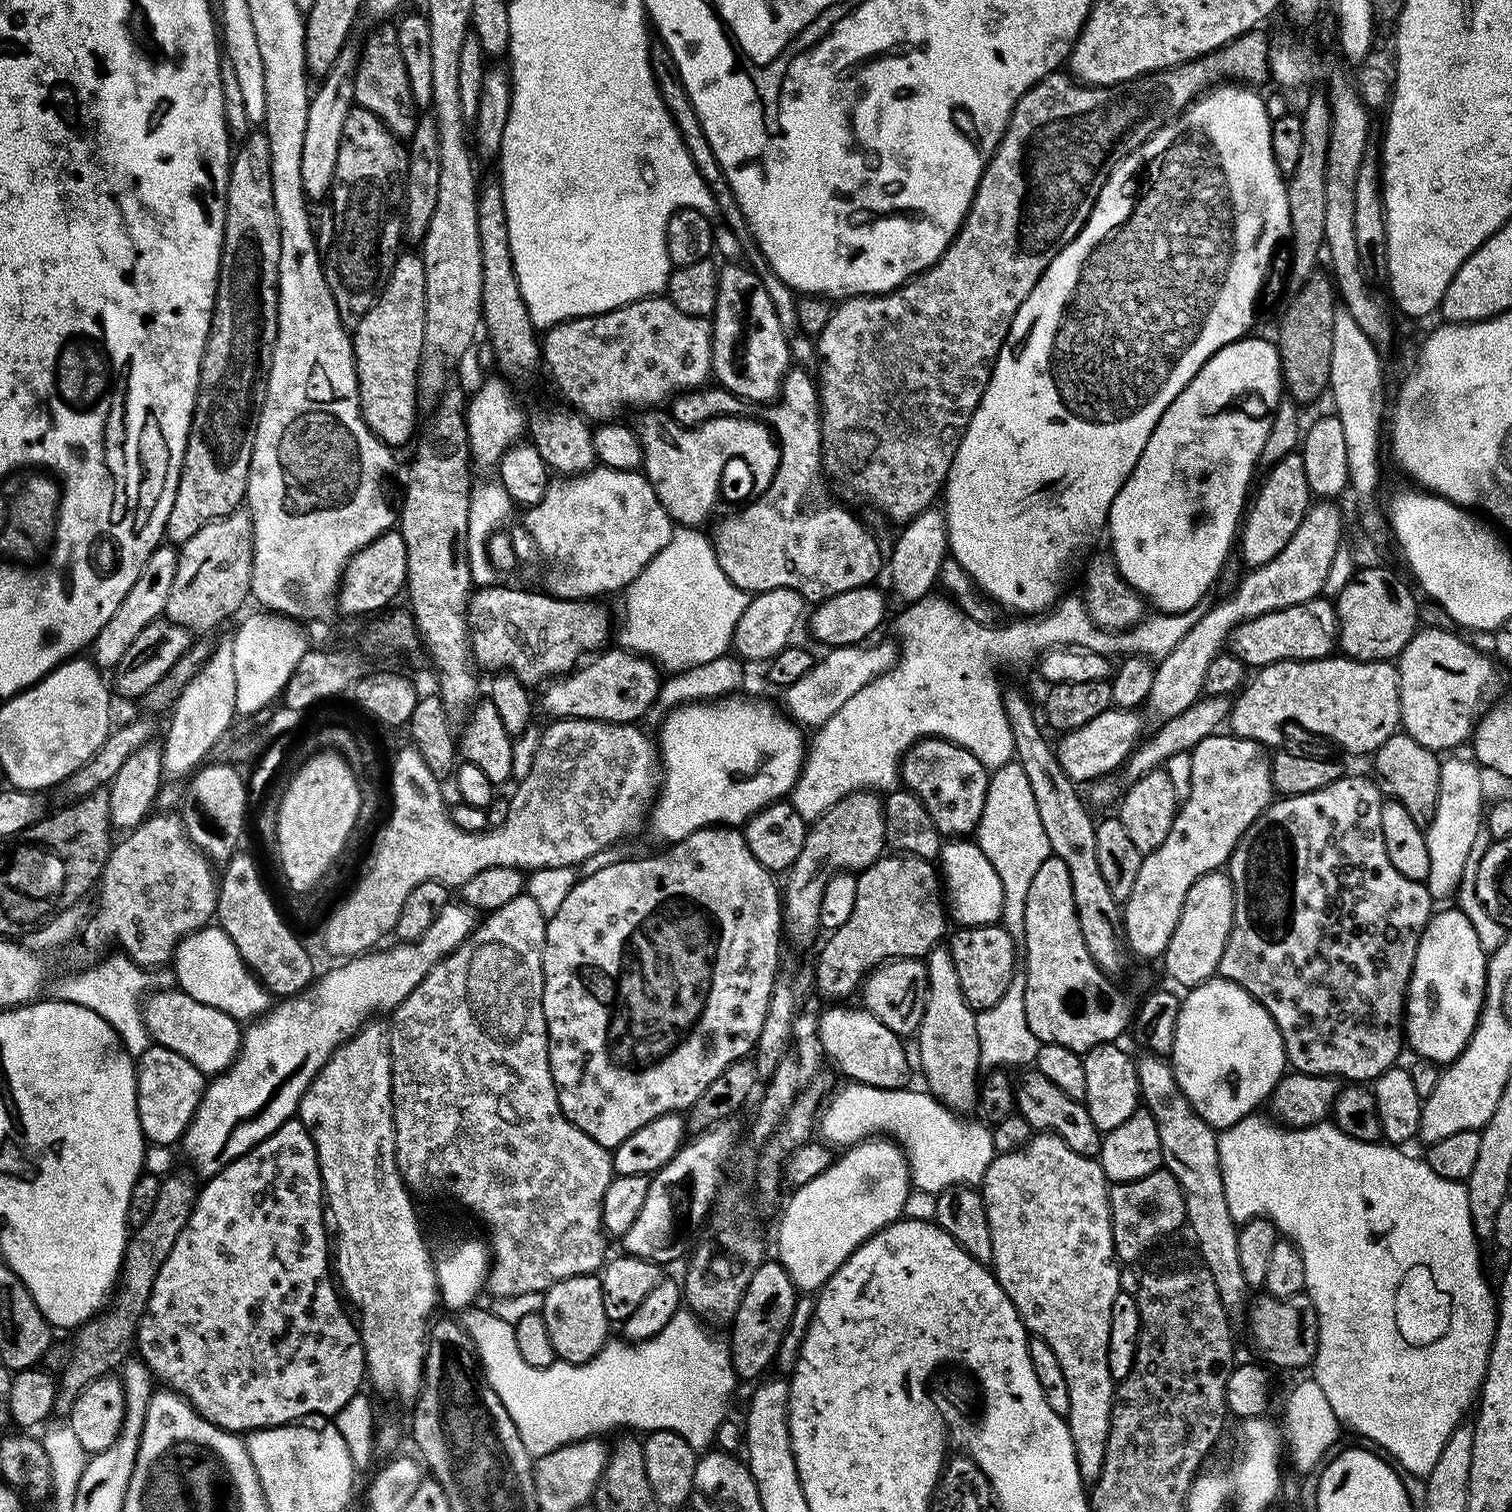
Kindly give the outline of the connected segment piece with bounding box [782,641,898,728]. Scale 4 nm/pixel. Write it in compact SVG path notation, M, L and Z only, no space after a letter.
M893 641L890 642L829 649L821 661L819 659L813 663L802 678L783 691L782 696L791 716L810 728L825 724L862 686L893 667L898 657L898 648Z

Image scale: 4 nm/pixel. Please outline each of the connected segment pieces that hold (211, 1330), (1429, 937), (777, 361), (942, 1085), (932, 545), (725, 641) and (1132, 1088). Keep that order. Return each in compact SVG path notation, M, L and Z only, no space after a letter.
M299 1118L288 1120L274 1134L270 1134L262 1142L258 1142L246 1154L242 1154L237 1160L230 1161L217 1176L207 1177L208 1184L199 1189L196 1205L190 1214L190 1222L186 1222L186 1226L182 1230L182 1234L178 1234L178 1242L174 1242L174 1250L170 1250L170 1258L166 1258L166 1262L162 1262L162 1270L158 1270L158 1278L154 1278L154 1286L152 1293L148 1299L147 1309L142 1317L142 1323L136 1333L135 1343L138 1345L139 1359L143 1360L144 1365L152 1371L153 1377L157 1381L165 1380L167 1387L171 1391L180 1393L201 1416L205 1416L211 1422L220 1428L226 1429L228 1432L237 1434L247 1434L256 1431L257 1428L281 1428L284 1424L303 1421L304 1416L328 1416L335 1417L337 1412L342 1410L342 1406L346 1406L346 1402L350 1402L361 1391L360 1383L366 1380L366 1365L364 1362L364 1347L360 1341L360 1330L355 1319L348 1317L346 1309L340 1305L341 1293L338 1291L337 1285L334 1283L334 1268L330 1263L330 1232L324 1229L324 1220L326 1224L326 1201L324 1198L324 1183L322 1182L322 1174L320 1173L320 1163L316 1157L316 1147L310 1138L310 1134L306 1130L306 1126Z
M1456 906L1445 912L1437 911L1420 939L1416 961L1412 967L1412 979L1408 982L1406 997L1406 1044L1416 1051L1417 1057L1431 1060L1437 1066L1447 1066L1468 1045L1480 1008L1484 1004L1484 985L1488 983L1488 956L1479 944L1479 936L1471 925L1470 918Z
M740 262L725 263L718 271L718 298L710 323L711 375L715 383L727 392L739 396L744 402L753 400L764 406L775 401L790 367L788 336L783 332L774 303L766 294L761 274L756 273L756 270L749 270Z
M937 946L926 957L928 988L924 992L924 1013L915 1043L920 1043L920 1068L924 1071L927 1091L945 1108L964 1114L967 1108L978 1104L978 1081L982 1076L979 1060L976 1012L966 1002L958 986L958 974L954 970L954 958L947 947Z
M939 507L927 508L918 518L899 529L900 537L892 548L892 556L887 557L886 572L892 575L892 588L904 599L913 602L929 595L937 587L939 566L945 556L949 555L948 524Z
M692 526L677 527L667 546L641 570L640 577L623 593L624 621L620 624L619 647L637 656L648 657L661 669L669 668L667 671L672 674L725 655L733 643L735 626L750 599L749 593L734 586L734 582L722 574L711 539L700 532L703 531Z
M1119 1043L1099 1044L1083 1053L1086 1066L1086 1094L1082 1103L1088 1107L1090 1122L1102 1134L1114 1130L1114 1126L1122 1126L1130 1114L1141 1107L1139 1076L1136 1073L1137 1061L1128 1057Z

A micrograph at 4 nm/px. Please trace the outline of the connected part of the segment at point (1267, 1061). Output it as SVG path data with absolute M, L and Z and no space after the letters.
M1223 978L1205 980L1183 997L1170 1063L1193 1110L1216 1130L1237 1124L1267 1101L1286 1072L1282 1034L1252 995Z

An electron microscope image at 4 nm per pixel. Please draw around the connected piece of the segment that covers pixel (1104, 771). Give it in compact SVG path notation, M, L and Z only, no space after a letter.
M1109 706L1105 712L1098 714L1098 718L1086 722L1086 726L1078 726L1072 732L1063 733L1059 737L1060 746L1058 744L1055 749L1062 770L1073 782L1080 782L1080 780L1095 782L1112 774L1108 772L1114 771L1119 764L1121 767L1132 755L1141 739L1140 714L1136 710Z

